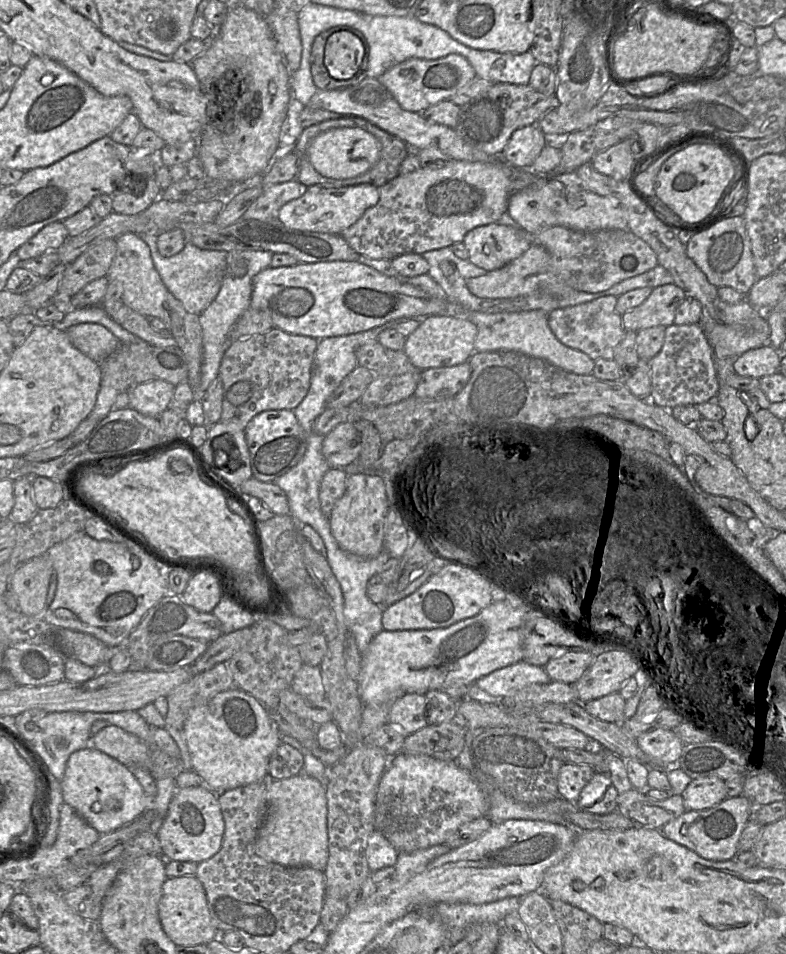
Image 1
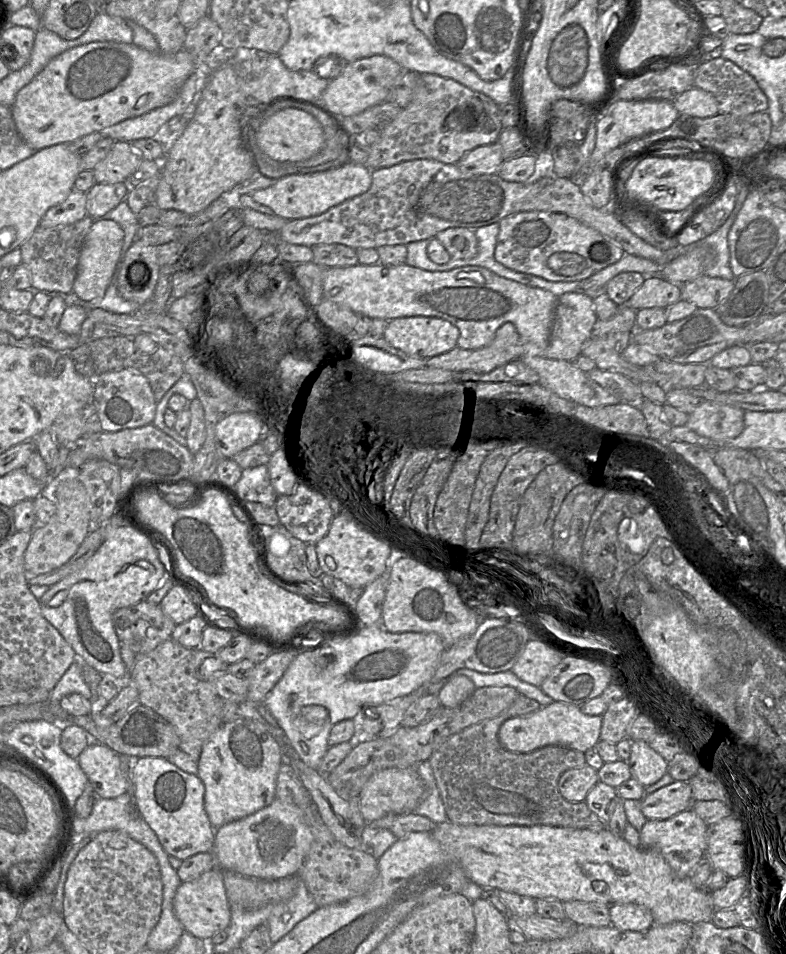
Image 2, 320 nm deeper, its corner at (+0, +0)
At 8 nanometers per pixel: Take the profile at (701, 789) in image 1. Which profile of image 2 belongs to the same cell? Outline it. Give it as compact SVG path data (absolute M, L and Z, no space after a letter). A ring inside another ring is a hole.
M674 781L641 799L647 820L665 820L690 808L692 791L688 782Z

